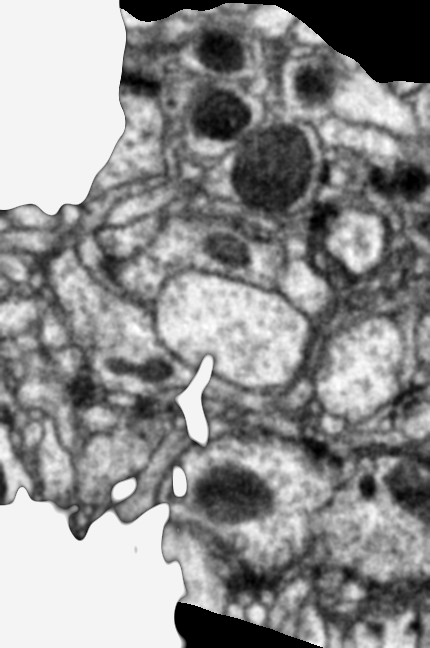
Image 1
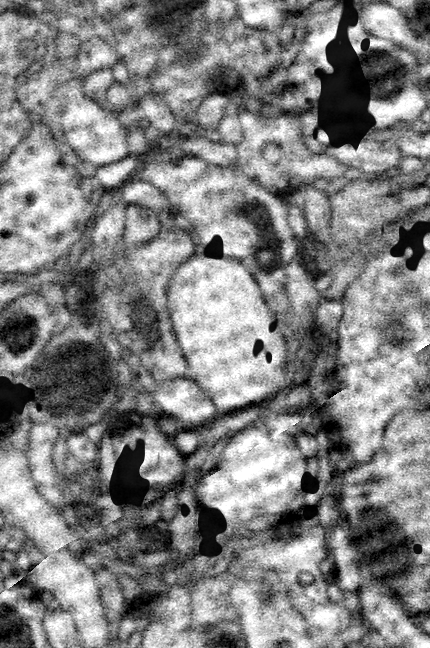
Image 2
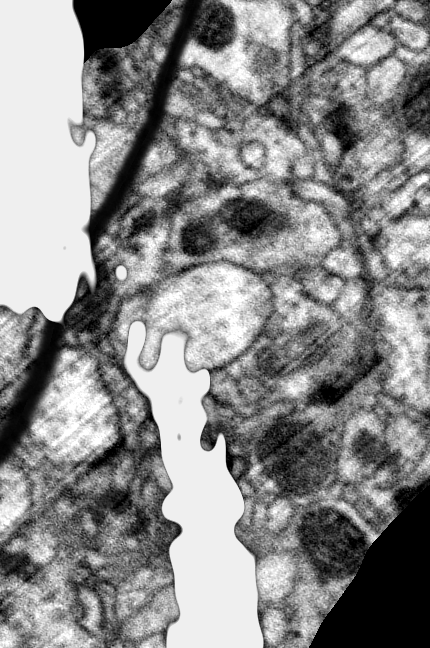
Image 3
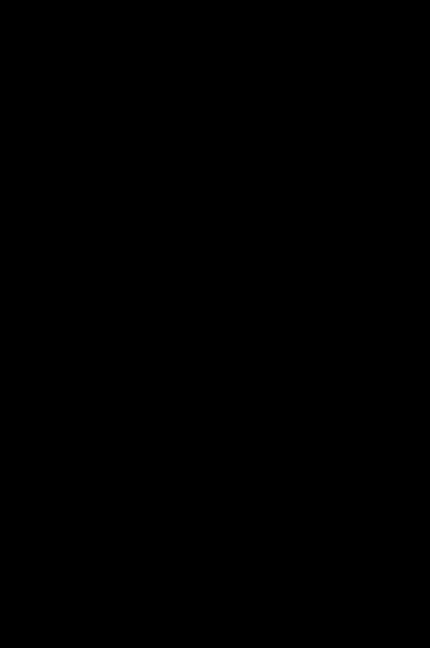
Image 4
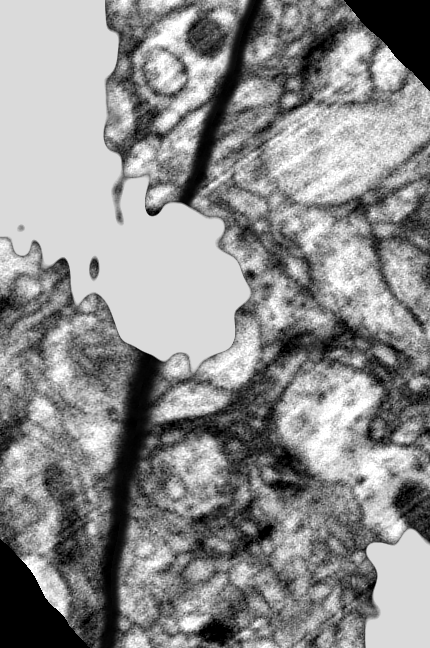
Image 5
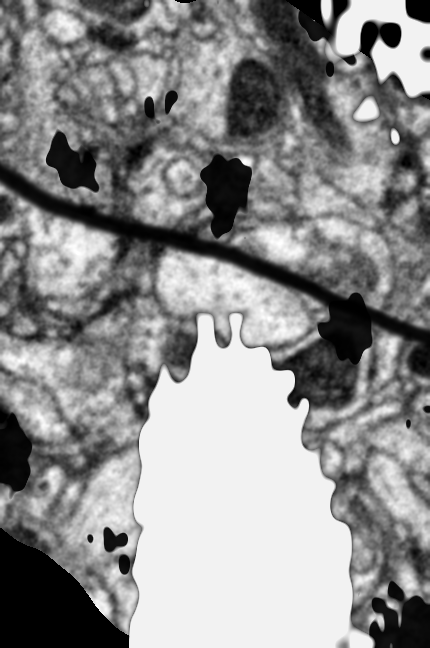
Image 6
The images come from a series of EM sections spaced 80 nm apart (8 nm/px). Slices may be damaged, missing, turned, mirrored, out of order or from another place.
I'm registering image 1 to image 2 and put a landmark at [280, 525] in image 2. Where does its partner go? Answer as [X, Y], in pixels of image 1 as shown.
[412, 394]

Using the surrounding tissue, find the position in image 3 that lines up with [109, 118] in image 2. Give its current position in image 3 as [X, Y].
[412, 221]

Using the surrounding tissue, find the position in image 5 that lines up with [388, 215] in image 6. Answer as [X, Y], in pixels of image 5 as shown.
[29, 398]

